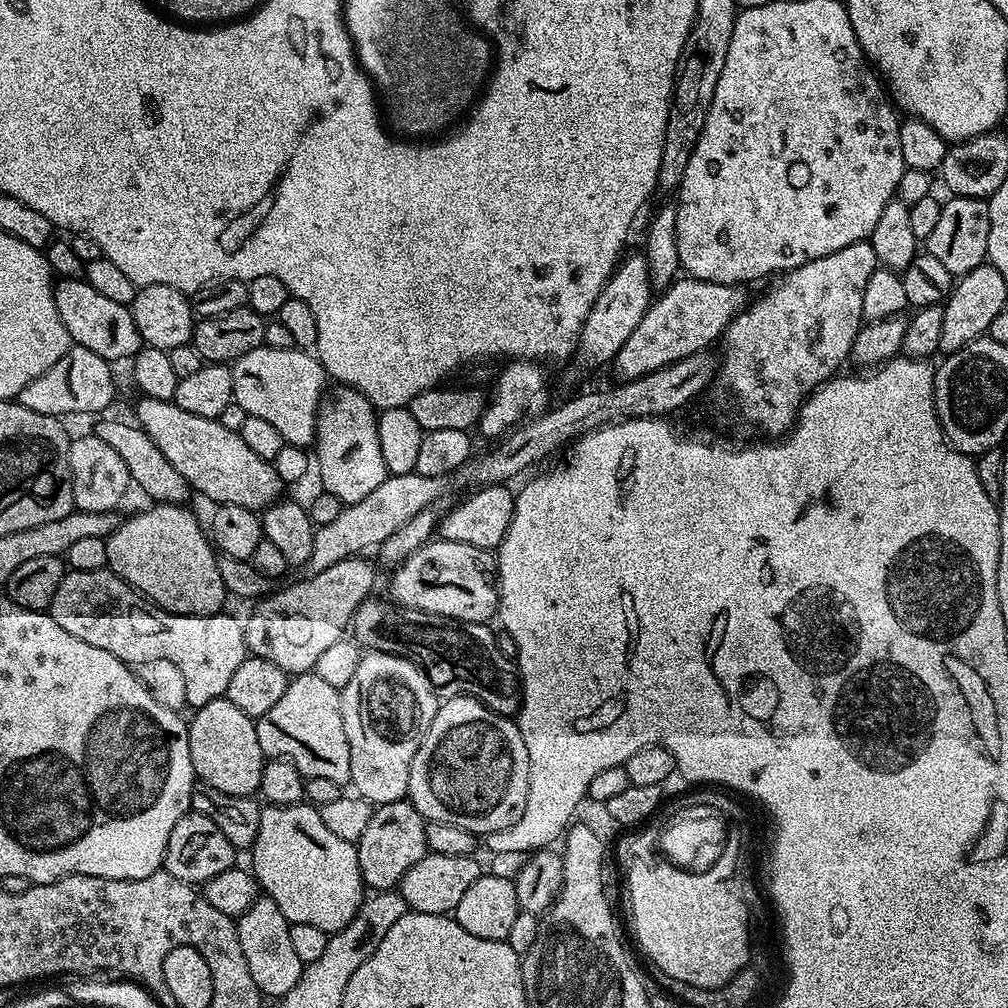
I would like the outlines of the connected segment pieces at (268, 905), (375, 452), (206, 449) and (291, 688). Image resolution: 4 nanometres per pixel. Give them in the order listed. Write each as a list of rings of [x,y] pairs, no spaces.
[[[257,895],[250,910],[246,910],[236,920],[238,942],[242,946],[242,954],[246,958],[246,966],[250,966],[250,978],[254,978],[254,986],[265,997],[283,998],[287,992],[294,990],[298,978],[304,973],[305,961],[298,958],[294,946],[290,943],[289,922],[278,910],[278,906],[269,896]]]
[[[336,386],[320,401],[315,448],[314,468],[320,471],[319,487],[345,505],[360,502],[390,475],[386,462],[382,462],[382,442],[378,442],[377,409],[357,388]]]
[[[149,396],[137,399],[135,423],[150,437],[154,446],[162,450],[166,462],[186,478],[189,489],[201,492],[208,500],[213,500],[213,505],[233,504],[234,506],[246,506],[246,510],[259,513],[271,504],[277,503],[281,499],[282,485],[275,467],[269,461],[258,458],[246,442],[242,442],[240,433],[234,430],[226,430],[222,422],[217,418],[202,418],[198,414],[190,414],[186,410],[179,408],[171,400],[159,400]]]
[[[315,670],[293,675],[286,686],[286,694],[278,698],[275,706],[270,706],[266,714],[256,720],[258,746],[262,746],[265,757],[288,760],[305,778],[330,778],[344,786],[352,779],[350,774],[350,742],[346,742],[346,726],[342,722],[340,705],[341,689],[327,684],[318,678]]]

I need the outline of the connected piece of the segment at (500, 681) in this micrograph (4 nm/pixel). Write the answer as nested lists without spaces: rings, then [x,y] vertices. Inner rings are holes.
[[[376,599],[365,600],[356,607],[356,612],[352,615],[350,632],[357,644],[374,652],[395,653],[397,650],[408,650],[404,649],[408,647],[416,648],[420,640],[424,640],[424,649],[421,650],[419,659],[437,660],[440,663],[440,672],[444,675],[448,696],[472,696],[500,716],[510,718],[519,713],[523,700],[519,671],[515,661],[500,652],[495,631],[491,631],[489,625],[432,618],[427,621],[428,625],[408,624],[397,632],[391,632],[388,628],[396,624],[397,605],[387,599]],[[384,624],[388,628],[384,628]]]

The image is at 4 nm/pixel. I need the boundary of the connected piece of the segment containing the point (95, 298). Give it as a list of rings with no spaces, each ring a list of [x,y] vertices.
[[[57,279],[52,290],[52,301],[60,319],[60,327],[66,330],[72,344],[86,346],[86,350],[94,350],[94,354],[109,362],[127,361],[140,351],[142,341],[138,326],[134,326],[131,307],[98,294],[98,290],[94,290],[87,280]]]

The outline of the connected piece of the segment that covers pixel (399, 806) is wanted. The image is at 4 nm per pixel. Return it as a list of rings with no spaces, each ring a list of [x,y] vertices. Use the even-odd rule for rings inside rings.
[[[407,798],[373,807],[366,831],[360,840],[355,841],[360,873],[369,889],[377,893],[395,889],[406,870],[428,855],[425,823],[423,814]]]

